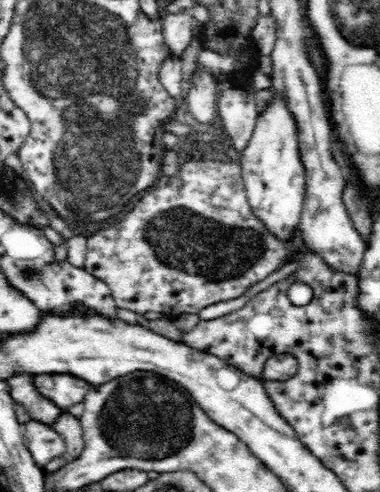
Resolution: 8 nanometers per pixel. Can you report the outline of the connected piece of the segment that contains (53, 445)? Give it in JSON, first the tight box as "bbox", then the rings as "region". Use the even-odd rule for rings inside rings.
{"bbox":[24,419,67,468],"region":[[[33,419],[26,422],[24,427],[25,443],[40,468],[58,456],[67,458],[66,443],[54,429]]]}

